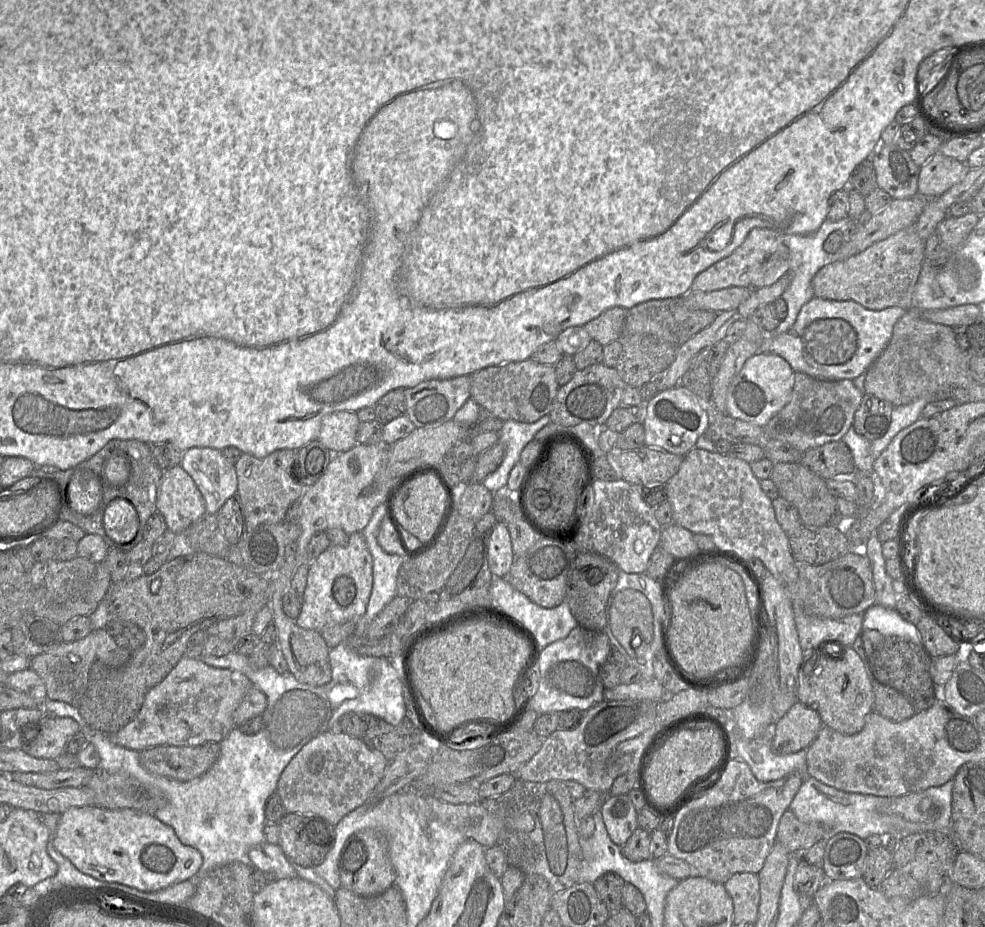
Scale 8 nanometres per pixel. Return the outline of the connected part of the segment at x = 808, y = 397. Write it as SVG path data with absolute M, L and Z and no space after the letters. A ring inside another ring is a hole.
M794 372L790 400L764 428L770 439L789 443L804 453L828 442L841 440L852 427L864 394L853 380L822 380Z

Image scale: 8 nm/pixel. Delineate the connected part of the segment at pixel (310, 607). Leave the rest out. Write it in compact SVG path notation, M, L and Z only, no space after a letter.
M361 532L350 534L345 546L328 547L309 566L302 608L296 624L320 632L326 625L361 617L372 591L372 564L372 555Z

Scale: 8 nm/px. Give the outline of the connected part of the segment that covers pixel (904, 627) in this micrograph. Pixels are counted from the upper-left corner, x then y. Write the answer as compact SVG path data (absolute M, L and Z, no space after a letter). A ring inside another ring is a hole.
M874 604L864 612L863 630L877 630L883 636L897 636L923 645L915 624L906 621L895 609Z

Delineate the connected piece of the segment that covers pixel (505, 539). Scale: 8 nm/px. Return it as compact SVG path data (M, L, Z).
M497 522L492 529L488 548L488 563L492 575L504 578L513 560L514 553L507 526L503 522Z

